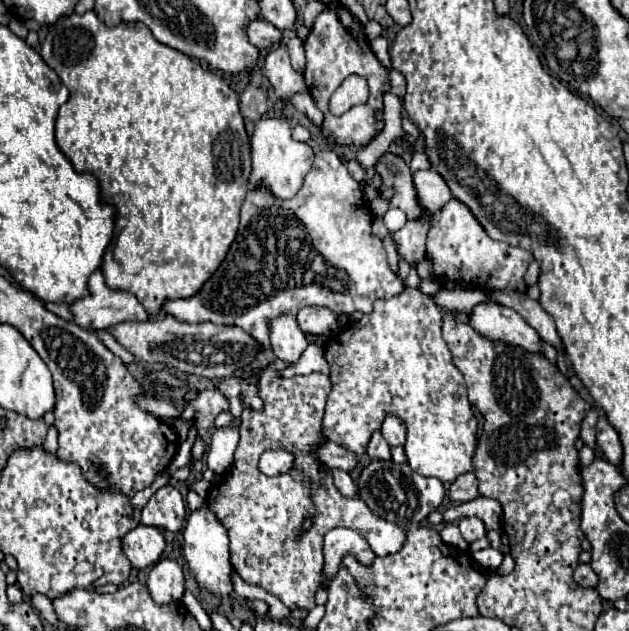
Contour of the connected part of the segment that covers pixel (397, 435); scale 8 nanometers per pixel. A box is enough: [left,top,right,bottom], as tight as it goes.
[382,415,406,447]

